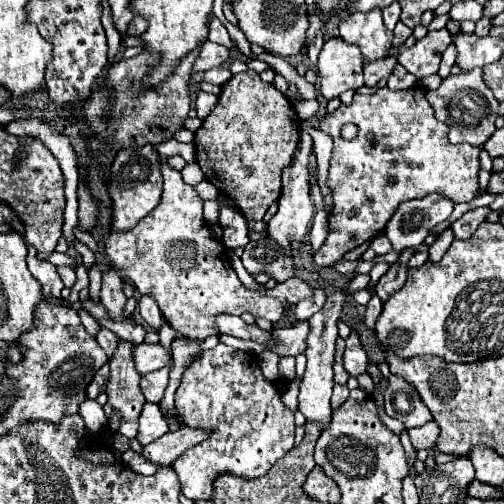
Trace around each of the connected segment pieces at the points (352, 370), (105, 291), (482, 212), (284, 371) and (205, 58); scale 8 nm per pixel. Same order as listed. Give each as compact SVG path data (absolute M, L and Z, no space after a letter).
M351 332L351 336L345 342L347 342L347 348L345 348L345 356L343 356L343 366L351 376L359 376L367 368L365 348L361 346L359 336L355 332Z
M109 270L103 274L103 286L101 286L101 304L109 310L109 316L113 320L125 320L123 308L125 308L125 294L123 294L123 278L117 270Z
M488 206L476 208L452 223L451 229L455 234L455 239L470 238L489 212L491 212L491 209Z
M285 356L279 362L279 372L285 380L293 380L295 378L295 358L293 356Z
M205 42L203 48L201 48L201 54L197 56L193 68L191 68L191 74L193 72L205 72L209 68L215 68L215 66L221 66L225 60L229 58L229 50L219 46L219 44L213 44L213 42Z

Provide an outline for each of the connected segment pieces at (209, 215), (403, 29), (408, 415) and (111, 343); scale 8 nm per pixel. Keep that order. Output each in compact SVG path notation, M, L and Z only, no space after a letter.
M209 200L209 202L205 202L205 220L207 220L209 224L217 224L219 208L221 208L221 204L219 204L217 200Z
M399 22L399 24L395 26L395 30L393 30L393 46L399 48L409 36L411 36L411 28L407 28L403 22Z
M389 376L389 384L385 388L385 414L401 420L407 430L433 420L417 390L413 390L409 382L397 376Z
M101 328L101 330L97 332L95 340L97 340L97 342L101 344L101 348L103 348L105 352L109 352L109 354L113 354L113 350L117 348L117 336L115 336L111 330L107 330L107 328Z

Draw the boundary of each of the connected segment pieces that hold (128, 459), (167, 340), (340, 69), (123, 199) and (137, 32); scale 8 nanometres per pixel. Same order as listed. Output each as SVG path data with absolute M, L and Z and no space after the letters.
M132 449L123 452L121 458L123 462L129 463L126 465L131 467L131 470L145 476L154 474L159 467L159 465L147 461L140 453L138 454Z
M165 322L159 330L159 338L161 338L161 344L165 346L165 350L171 350L171 342L177 338L177 332L171 330L171 326Z
M329 38L319 54L319 78L321 94L331 100L341 96L345 90L359 90L363 86L363 54L355 44L347 44L343 38Z
M147 144L141 148L125 148L117 154L111 166L111 200L113 200L113 232L133 228L141 218L145 218L161 200L163 176L161 176L161 156Z
M135 16L131 22L129 22L129 28L127 28L127 34L129 36L141 36L145 30L147 30L147 22L145 22L145 18L141 18L141 16Z

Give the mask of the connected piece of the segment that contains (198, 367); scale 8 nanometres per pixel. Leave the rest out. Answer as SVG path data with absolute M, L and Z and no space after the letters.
M225 344L205 350L195 362L191 362L175 392L175 410L185 426L189 424L211 432L209 440L189 448L173 464L181 490L191 500L209 500L211 484L223 472L249 480L263 476L287 454L287 450L293 448L293 412L283 404L273 382L263 376L259 358Z

